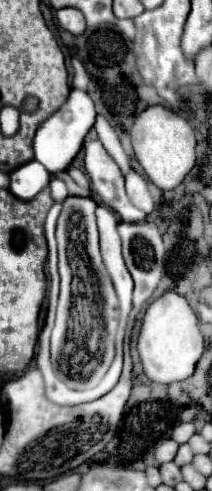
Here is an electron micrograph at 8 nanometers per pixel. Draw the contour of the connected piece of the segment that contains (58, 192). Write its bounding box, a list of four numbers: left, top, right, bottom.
[49,179,69,201]

